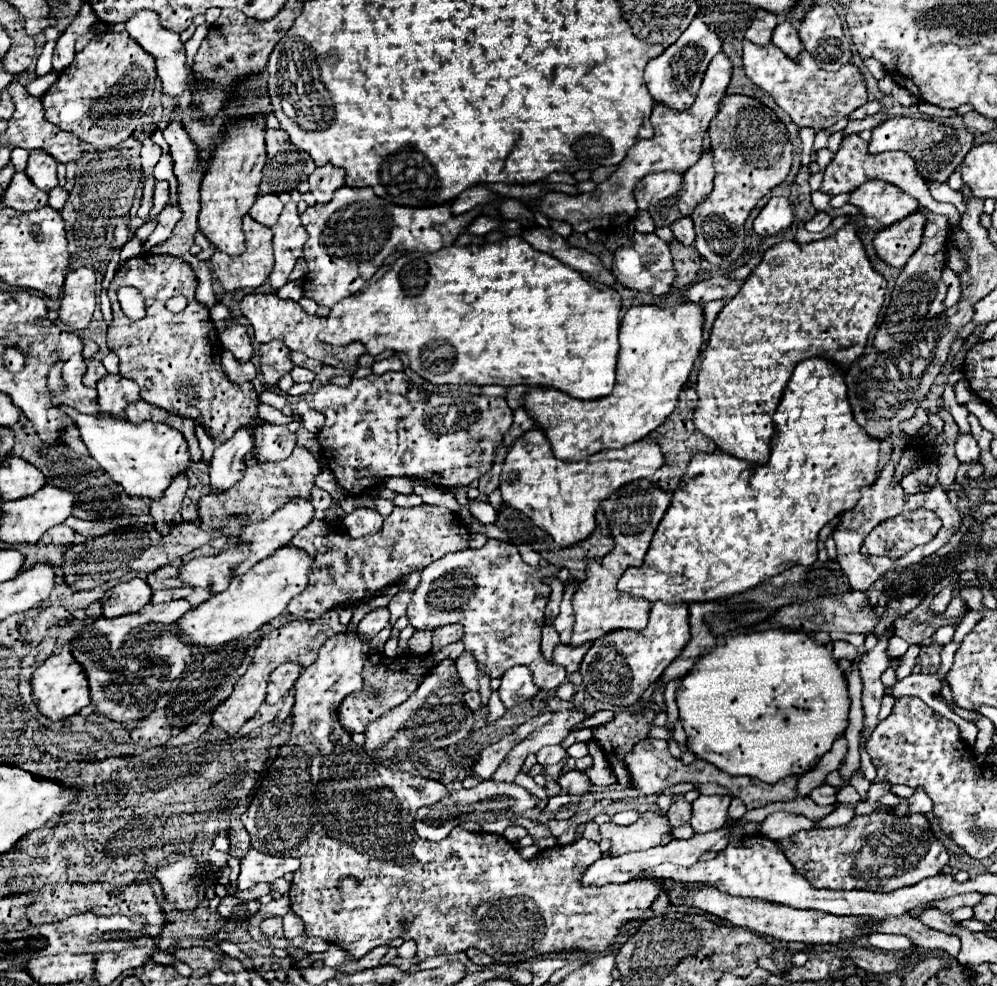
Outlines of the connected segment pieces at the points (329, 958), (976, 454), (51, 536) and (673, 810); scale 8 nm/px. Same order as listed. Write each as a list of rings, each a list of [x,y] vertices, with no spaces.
[[[330,946],[330,950],[324,954],[324,966],[330,966],[330,968],[338,968],[346,958],[346,952],[336,948],[336,946]]]
[[[960,434],[958,442],[956,442],[956,458],[964,464],[964,462],[978,462],[980,458],[980,448],[976,444],[976,440],[970,434]]]
[[[60,524],[60,526],[54,526],[54,528],[50,528],[42,538],[40,538],[40,542],[38,542],[38,546],[48,546],[48,544],[60,544],[60,546],[70,546],[70,544],[74,544],[76,542],[76,536],[74,536],[74,532],[68,528],[68,526],[64,526],[64,524]]]
[[[672,802],[670,810],[668,810],[668,820],[672,826],[684,826],[690,822],[690,810],[688,810],[688,804],[684,802]]]

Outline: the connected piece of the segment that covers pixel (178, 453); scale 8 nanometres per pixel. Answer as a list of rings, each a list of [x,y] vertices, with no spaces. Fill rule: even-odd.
[[[64,408],[70,418],[74,418],[82,442],[90,450],[92,458],[112,476],[116,484],[124,488],[130,498],[150,498],[160,500],[164,490],[178,474],[186,474],[190,468],[190,452],[184,436],[166,424],[142,422],[132,424],[128,420],[112,418],[112,416],[86,416],[76,412],[74,408]]]

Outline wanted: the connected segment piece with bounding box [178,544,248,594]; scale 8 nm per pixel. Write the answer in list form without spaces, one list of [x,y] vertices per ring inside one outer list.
[[[236,544],[234,548],[230,548],[222,554],[194,558],[194,560],[186,562],[178,572],[178,578],[188,586],[204,588],[210,594],[220,594],[230,584],[232,568],[236,564],[240,564],[246,556],[248,556],[248,546]]]

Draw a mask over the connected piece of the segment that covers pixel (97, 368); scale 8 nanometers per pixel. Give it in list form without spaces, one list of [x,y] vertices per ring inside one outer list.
[[[90,358],[90,360],[88,360],[88,372],[84,374],[84,386],[94,388],[106,374],[108,374],[108,372],[106,372],[106,368],[102,366],[102,362]]]

